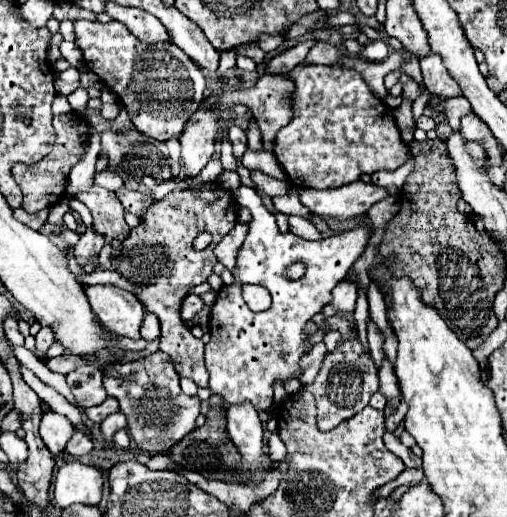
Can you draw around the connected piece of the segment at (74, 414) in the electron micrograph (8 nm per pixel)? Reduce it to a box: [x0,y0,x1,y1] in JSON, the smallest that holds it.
[20,368,84,426]

